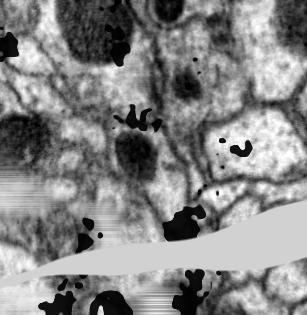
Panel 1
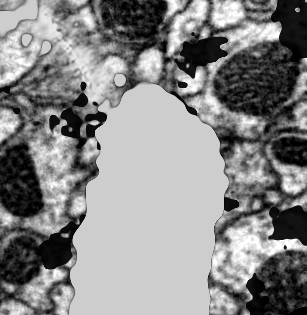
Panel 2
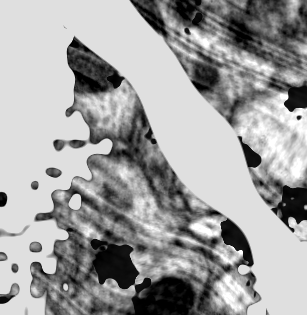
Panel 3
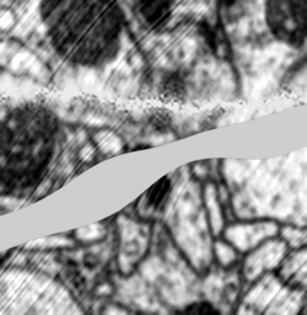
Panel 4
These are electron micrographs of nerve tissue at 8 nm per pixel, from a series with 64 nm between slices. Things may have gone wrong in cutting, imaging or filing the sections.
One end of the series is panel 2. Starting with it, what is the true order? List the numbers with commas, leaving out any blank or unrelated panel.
2, 1, 4, 3

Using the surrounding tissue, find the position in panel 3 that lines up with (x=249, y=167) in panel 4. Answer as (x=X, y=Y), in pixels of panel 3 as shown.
(x=257, y=128)

